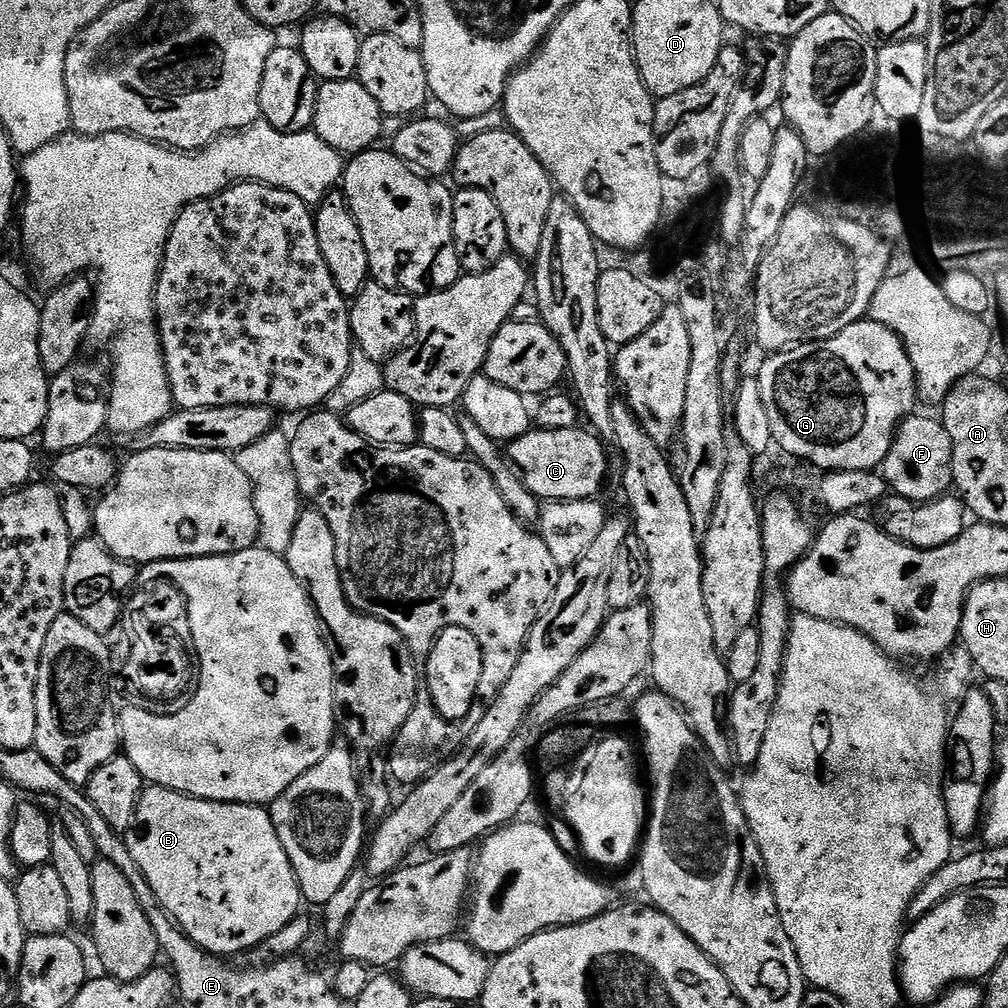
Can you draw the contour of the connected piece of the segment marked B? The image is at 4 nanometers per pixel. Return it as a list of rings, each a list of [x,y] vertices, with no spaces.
[[[148,786],[140,796],[134,822],[123,837],[158,902],[197,946],[215,956],[232,958],[235,952],[244,952],[259,944],[261,947],[282,926],[301,915],[298,878],[267,807],[203,800],[169,788]]]

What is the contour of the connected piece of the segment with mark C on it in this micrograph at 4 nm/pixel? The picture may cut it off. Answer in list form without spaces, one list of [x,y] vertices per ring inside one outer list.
[[[583,427],[566,430],[546,430],[536,428],[529,430],[525,436],[511,441],[510,455],[520,472],[526,486],[541,502],[554,500],[590,500],[599,497],[600,487],[604,484],[604,475],[608,472],[608,456],[604,453],[605,441],[595,431],[583,432]]]

